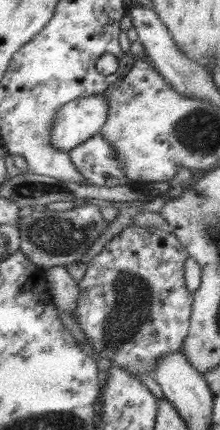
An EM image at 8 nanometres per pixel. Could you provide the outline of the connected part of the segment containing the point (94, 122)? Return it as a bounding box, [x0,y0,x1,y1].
[52,95,110,152]

